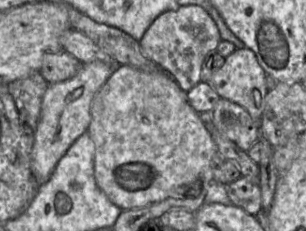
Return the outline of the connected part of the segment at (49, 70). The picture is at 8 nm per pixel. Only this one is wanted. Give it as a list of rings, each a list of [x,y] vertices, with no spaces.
[[[60,50],[44,55],[39,72],[48,84],[52,84],[74,77],[82,64],[66,51]]]

